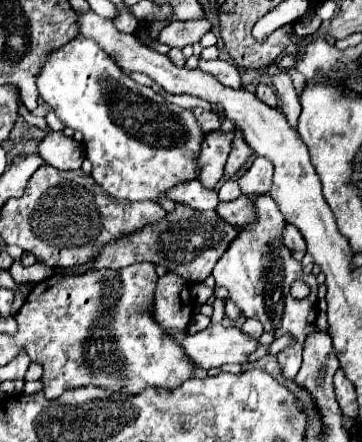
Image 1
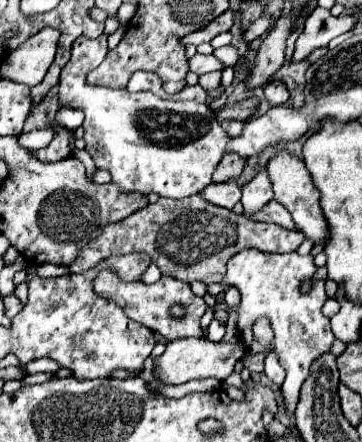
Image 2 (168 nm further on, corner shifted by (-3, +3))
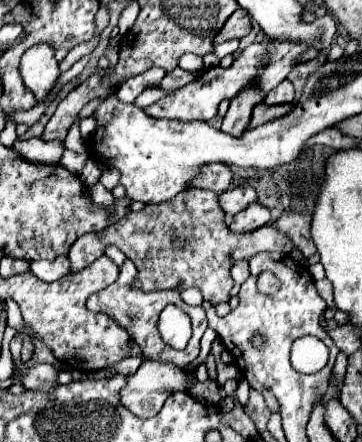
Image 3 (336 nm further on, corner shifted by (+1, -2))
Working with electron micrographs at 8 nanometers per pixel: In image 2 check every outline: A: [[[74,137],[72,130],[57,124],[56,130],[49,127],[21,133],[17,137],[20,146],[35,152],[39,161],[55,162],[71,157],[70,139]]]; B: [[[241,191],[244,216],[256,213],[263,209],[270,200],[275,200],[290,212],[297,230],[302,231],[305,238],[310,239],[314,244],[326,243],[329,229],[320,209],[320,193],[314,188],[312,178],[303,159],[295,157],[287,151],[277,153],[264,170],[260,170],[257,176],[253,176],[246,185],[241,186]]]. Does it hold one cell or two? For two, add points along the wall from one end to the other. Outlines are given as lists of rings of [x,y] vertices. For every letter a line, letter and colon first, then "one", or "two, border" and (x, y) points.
A: two, border (55, 131), (51, 140), (45, 146), (34, 151)
B: two, border (266, 168), (271, 184), (273, 199)

